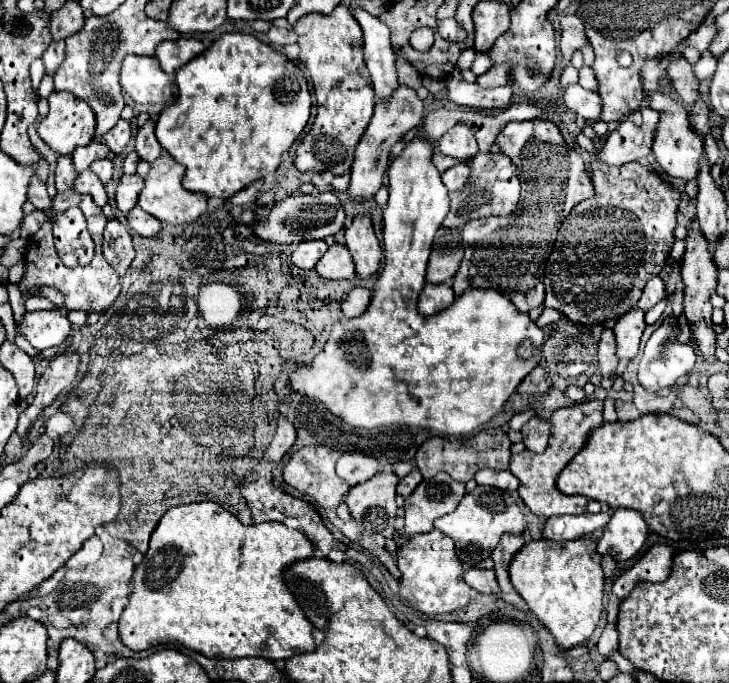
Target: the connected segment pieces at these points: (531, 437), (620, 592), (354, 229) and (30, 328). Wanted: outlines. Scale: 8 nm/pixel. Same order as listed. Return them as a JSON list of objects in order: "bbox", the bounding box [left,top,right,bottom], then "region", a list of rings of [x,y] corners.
[{"bbox":[523,417,549,453],"region":[[[531,417],[523,429],[523,443],[529,451],[533,453],[541,453],[545,451],[547,447],[547,439],[549,439],[549,423],[545,419],[539,419],[539,417]]]},{"bbox":[613,543,675,599],"region":[[[655,543],[633,567],[625,569],[613,583],[613,593],[619,599],[625,599],[631,589],[641,583],[641,581],[649,581],[649,583],[663,583],[669,573],[671,573],[671,565],[673,565],[673,555],[675,549],[665,545],[665,543]]]},{"bbox":[345,215,381,277],"region":[[[369,215],[353,217],[349,229],[345,229],[345,245],[355,261],[355,271],[361,277],[375,275],[381,265],[381,247],[373,231]]]},{"bbox":[19,309,71,351],"region":[[[65,309],[27,311],[19,323],[19,331],[37,351],[43,351],[61,345],[71,331],[71,323]]]}]

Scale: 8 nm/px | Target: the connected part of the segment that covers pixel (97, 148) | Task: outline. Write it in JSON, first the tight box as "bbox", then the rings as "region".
{"bbox":[73,141,109,171],"region":[[[93,141],[85,147],[77,147],[77,151],[73,151],[73,165],[77,171],[85,171],[87,167],[91,167],[93,161],[97,159],[105,159],[109,155],[109,147],[105,147],[105,143]]]}

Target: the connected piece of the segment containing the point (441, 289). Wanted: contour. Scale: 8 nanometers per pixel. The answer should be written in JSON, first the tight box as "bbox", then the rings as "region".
{"bbox":[417,283,455,315],"region":[[[427,283],[425,289],[419,295],[417,307],[419,307],[419,311],[423,315],[433,315],[437,311],[447,309],[453,301],[455,301],[455,293],[453,293],[453,289],[451,289],[449,283],[441,283],[441,285]]]}

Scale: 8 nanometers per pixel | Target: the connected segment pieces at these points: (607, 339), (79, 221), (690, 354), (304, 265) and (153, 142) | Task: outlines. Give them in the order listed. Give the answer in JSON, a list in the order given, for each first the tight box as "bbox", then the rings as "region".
[{"bbox":[599,329,619,377],"region":[[[603,329],[601,341],[599,341],[599,369],[601,377],[613,377],[619,365],[617,357],[617,343],[611,329]]]},{"bbox":[53,207,95,265],"region":[[[71,207],[69,211],[57,215],[53,223],[53,235],[57,255],[65,265],[87,265],[93,259],[95,243],[87,231],[87,221],[81,209]]]},{"bbox":[639,315,697,391],"region":[[[669,315],[661,321],[661,325],[655,329],[655,333],[649,337],[643,349],[643,357],[639,361],[639,383],[649,391],[661,391],[665,387],[671,387],[679,377],[687,375],[697,359],[697,353],[691,345],[677,341],[679,335],[679,319],[675,315]]]},{"bbox":[291,241,327,269],"region":[[[301,241],[291,253],[291,261],[301,269],[313,269],[321,255],[325,255],[325,251],[327,251],[325,241]]]},{"bbox":[135,119,161,163],"region":[[[147,119],[145,125],[139,127],[139,131],[135,135],[135,141],[137,141],[135,151],[139,153],[141,159],[151,163],[153,159],[157,159],[161,155],[161,145],[155,137],[155,119]]]}]

